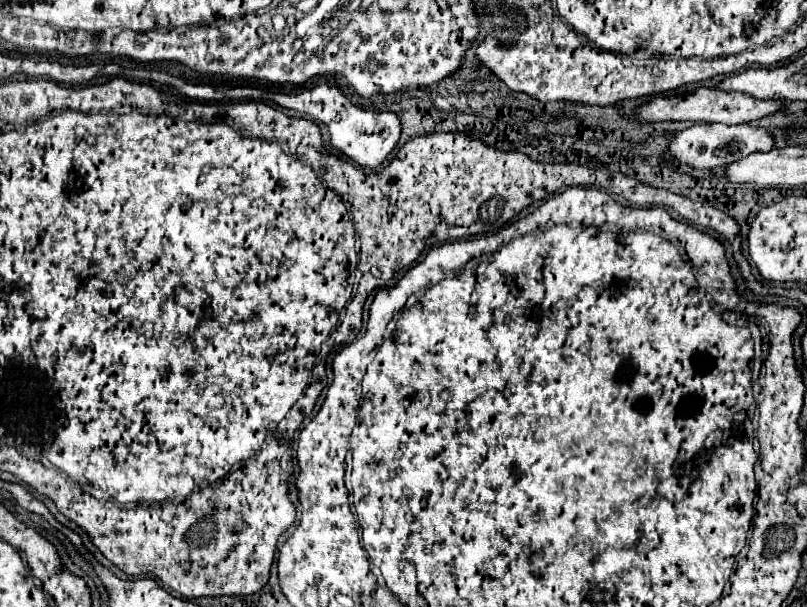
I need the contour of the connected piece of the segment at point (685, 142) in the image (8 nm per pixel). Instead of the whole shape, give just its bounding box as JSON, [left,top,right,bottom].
[669,124,773,168]

